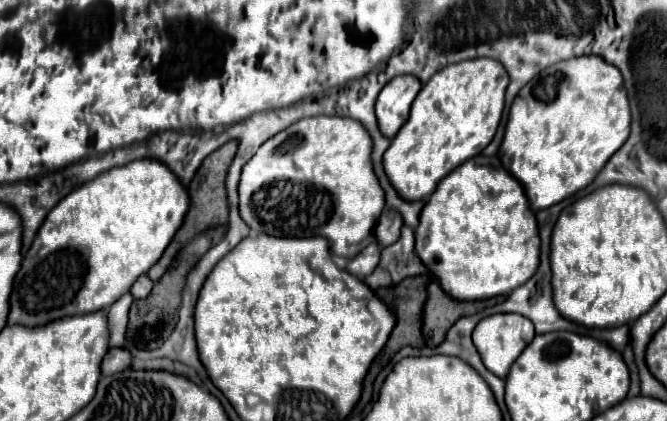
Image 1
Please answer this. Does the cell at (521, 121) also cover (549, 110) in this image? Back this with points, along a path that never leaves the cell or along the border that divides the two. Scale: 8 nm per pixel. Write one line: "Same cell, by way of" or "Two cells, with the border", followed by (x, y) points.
Same cell, by way of (525, 122)

